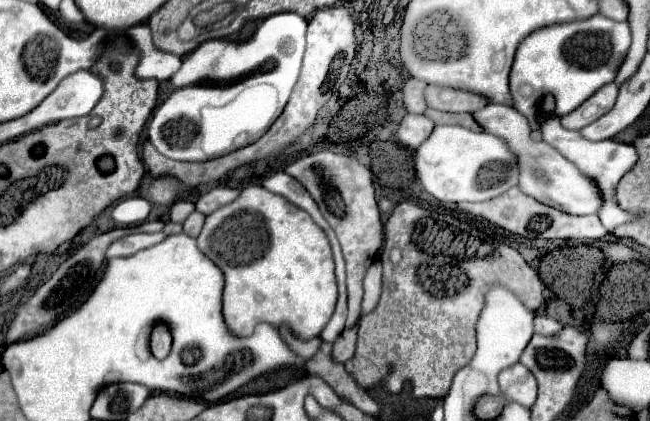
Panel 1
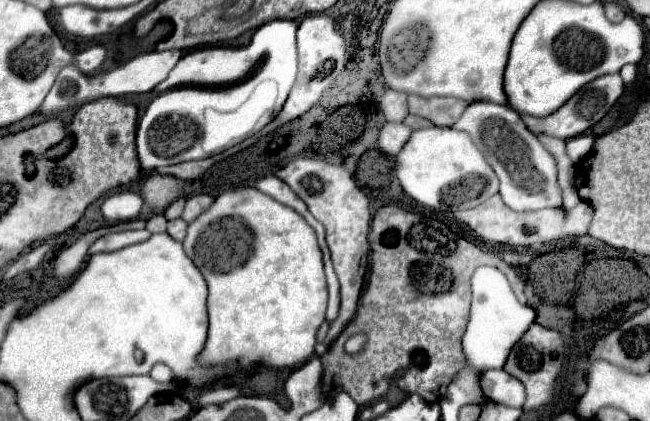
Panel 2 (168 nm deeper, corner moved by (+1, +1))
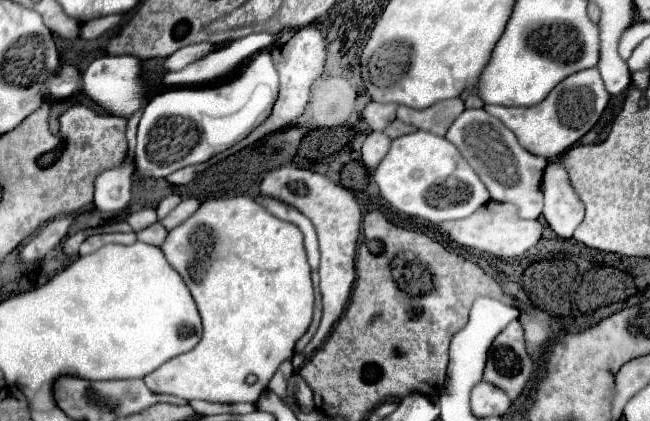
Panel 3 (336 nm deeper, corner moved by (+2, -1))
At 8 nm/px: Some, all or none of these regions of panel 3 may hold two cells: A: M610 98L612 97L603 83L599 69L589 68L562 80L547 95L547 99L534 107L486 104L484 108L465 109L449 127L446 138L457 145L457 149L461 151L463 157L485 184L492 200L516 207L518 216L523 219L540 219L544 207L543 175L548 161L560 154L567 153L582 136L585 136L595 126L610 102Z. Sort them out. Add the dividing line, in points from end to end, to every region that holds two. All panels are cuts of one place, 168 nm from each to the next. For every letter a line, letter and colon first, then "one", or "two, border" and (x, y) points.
A: two, border (483, 108), (498, 117), (513, 132), (524, 147), (532, 153), (543, 155), (548, 160)

